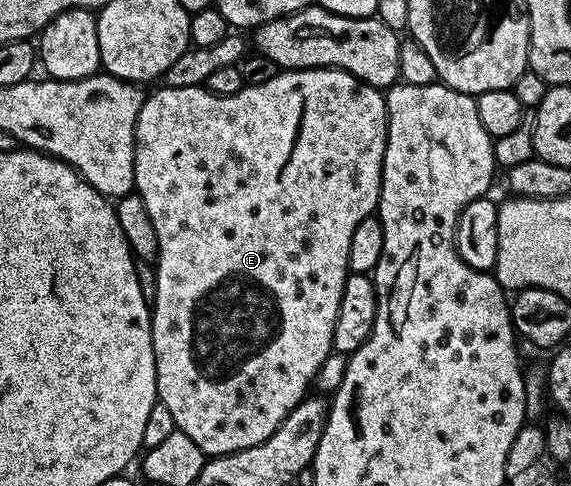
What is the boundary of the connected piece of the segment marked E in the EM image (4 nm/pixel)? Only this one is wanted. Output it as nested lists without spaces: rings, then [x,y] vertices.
[[[286,69],[278,71],[274,79],[266,79],[266,83],[245,85],[242,91],[234,95],[214,95],[203,85],[194,87],[160,87],[157,93],[149,92],[142,103],[142,111],[138,111],[136,120],[136,150],[134,151],[134,179],[136,180],[135,192],[140,194],[142,203],[146,203],[146,211],[150,211],[150,223],[154,223],[154,235],[158,235],[158,255],[154,262],[157,275],[157,299],[150,305],[152,314],[152,346],[154,347],[154,363],[156,364],[156,396],[159,404],[165,405],[174,418],[176,428],[180,429],[194,443],[198,443],[200,450],[208,457],[221,457],[234,451],[246,451],[246,447],[258,447],[298,407],[306,394],[313,388],[318,371],[322,363],[334,351],[334,323],[338,319],[338,303],[342,303],[342,287],[346,287],[346,279],[350,272],[348,260],[350,259],[350,238],[362,219],[373,216],[380,204],[380,188],[382,187],[382,163],[386,155],[386,139],[388,138],[388,102],[381,90],[367,85],[354,75],[341,69]]]

